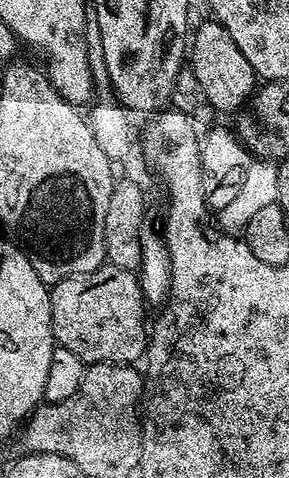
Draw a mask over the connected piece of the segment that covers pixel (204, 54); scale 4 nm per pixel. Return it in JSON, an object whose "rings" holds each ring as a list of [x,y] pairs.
{"rings":[[[207,19],[196,33],[194,30],[193,40],[189,45],[189,67],[195,72],[198,92],[203,93],[204,99],[213,108],[220,109],[223,113],[231,113],[239,108],[242,110],[256,92],[257,78],[249,59],[241,55],[241,47],[233,43],[229,31],[225,31],[220,21]]]}

